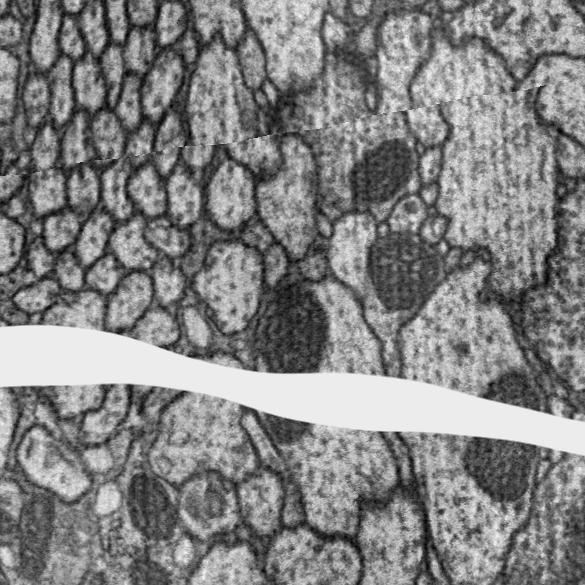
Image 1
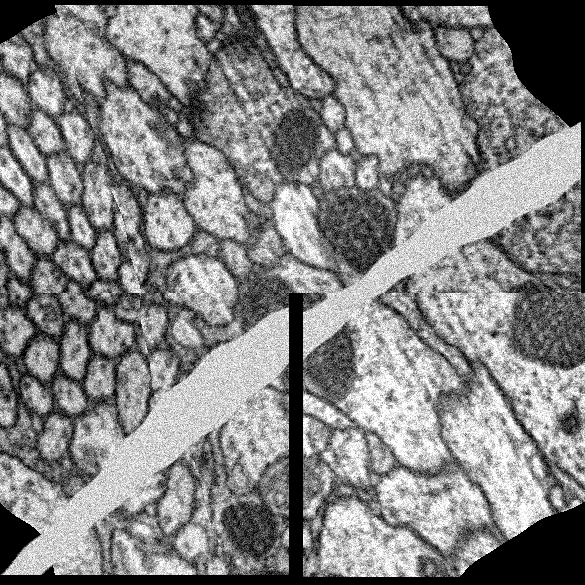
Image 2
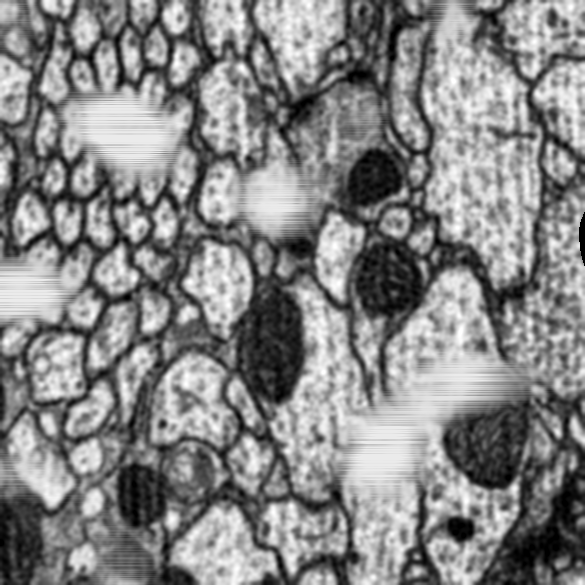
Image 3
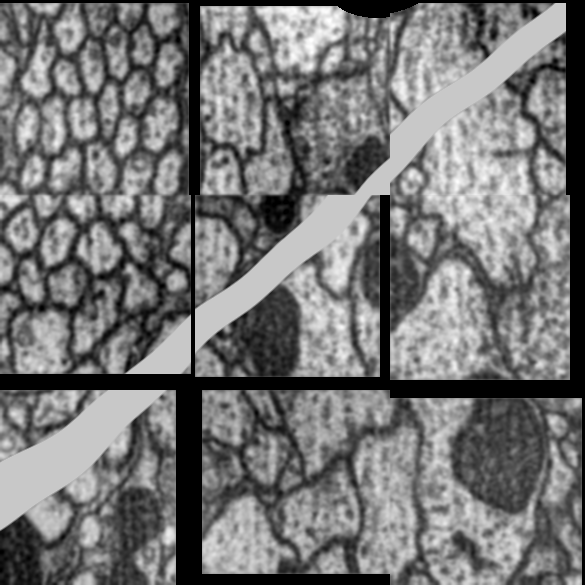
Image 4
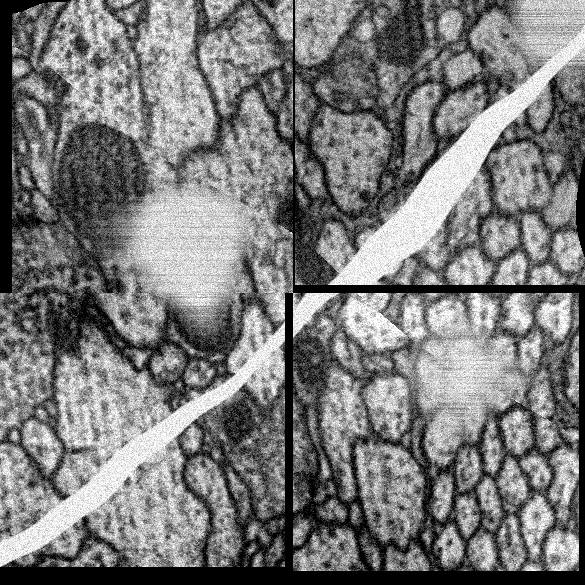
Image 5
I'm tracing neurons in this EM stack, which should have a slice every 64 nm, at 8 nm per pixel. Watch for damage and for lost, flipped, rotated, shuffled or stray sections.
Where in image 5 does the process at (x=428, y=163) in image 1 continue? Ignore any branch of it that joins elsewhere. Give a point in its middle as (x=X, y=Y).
(x=191, y=439)

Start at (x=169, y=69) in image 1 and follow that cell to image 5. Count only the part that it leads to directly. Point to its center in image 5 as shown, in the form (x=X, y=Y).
(x=441, y=437)

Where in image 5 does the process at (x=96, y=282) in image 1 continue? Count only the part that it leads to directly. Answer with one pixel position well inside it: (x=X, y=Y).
(x=499, y=233)

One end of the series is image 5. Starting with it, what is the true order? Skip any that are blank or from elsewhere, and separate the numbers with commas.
5, 4, 3, 2, 1

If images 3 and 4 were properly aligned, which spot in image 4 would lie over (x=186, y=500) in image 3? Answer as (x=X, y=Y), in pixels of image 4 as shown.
(x=207, y=507)

